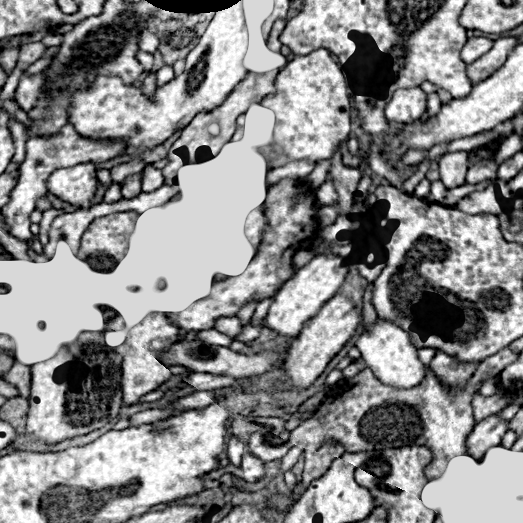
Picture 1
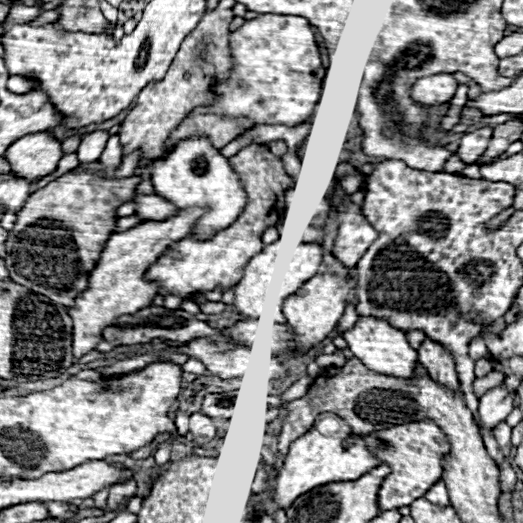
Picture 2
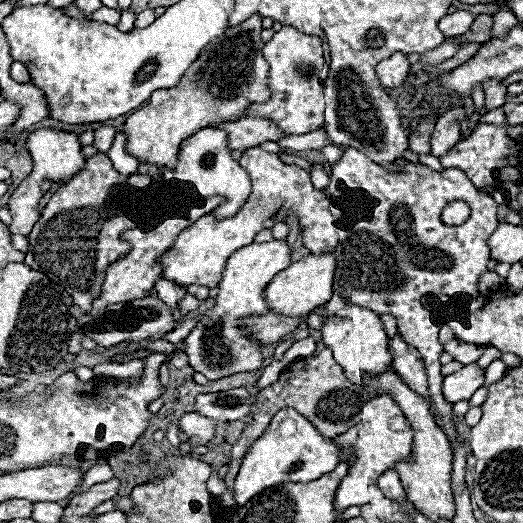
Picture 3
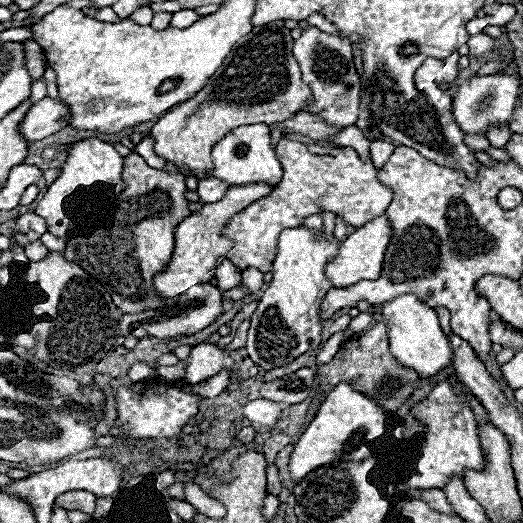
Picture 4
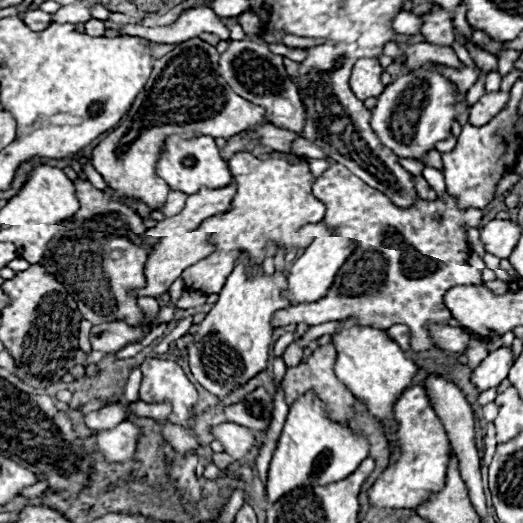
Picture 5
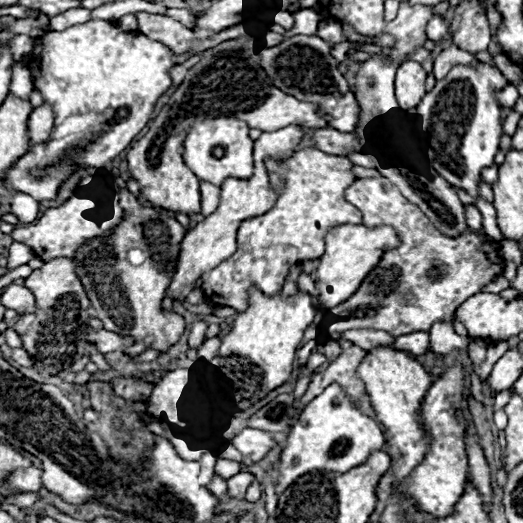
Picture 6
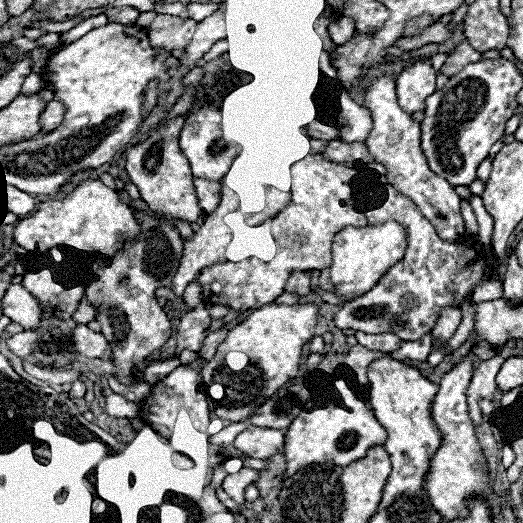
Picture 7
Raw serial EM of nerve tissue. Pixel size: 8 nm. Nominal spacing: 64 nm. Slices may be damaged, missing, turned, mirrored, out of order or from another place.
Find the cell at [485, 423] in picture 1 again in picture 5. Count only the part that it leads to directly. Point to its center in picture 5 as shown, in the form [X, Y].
[490, 373]

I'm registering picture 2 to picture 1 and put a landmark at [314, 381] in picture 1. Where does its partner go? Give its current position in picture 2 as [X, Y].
[300, 363]

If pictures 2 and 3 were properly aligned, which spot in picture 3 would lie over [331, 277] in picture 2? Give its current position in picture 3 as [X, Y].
[306, 266]

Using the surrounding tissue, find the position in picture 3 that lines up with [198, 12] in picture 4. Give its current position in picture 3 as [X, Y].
[165, 12]

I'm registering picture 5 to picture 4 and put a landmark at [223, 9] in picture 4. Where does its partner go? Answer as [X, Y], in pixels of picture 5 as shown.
[149, 21]

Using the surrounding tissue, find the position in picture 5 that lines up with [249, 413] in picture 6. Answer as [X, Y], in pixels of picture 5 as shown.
[236, 407]

